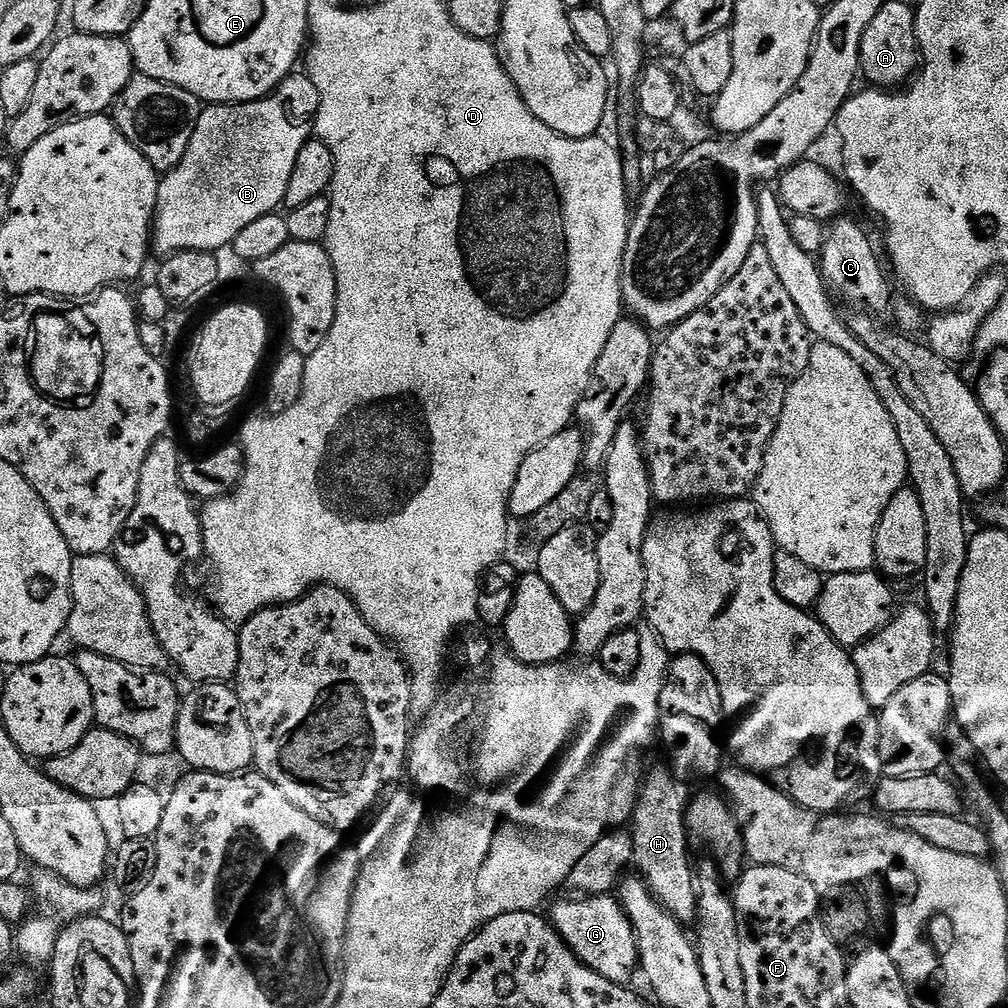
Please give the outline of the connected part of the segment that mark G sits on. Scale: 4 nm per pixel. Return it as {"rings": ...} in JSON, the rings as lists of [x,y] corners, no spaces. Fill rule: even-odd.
{"rings":[[[615,895],[585,896],[560,900],[552,908],[550,923],[566,942],[566,946],[594,974],[602,974],[615,984],[627,985],[632,975],[637,975],[640,955],[630,926],[630,918]]]}

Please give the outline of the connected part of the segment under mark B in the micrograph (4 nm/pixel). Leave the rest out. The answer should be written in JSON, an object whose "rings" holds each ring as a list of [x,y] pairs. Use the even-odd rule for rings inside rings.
{"rings":[[[296,70],[280,83],[275,94],[262,100],[207,105],[198,118],[190,146],[186,146],[186,154],[182,154],[182,162],[167,173],[158,186],[156,212],[152,215],[151,247],[163,254],[190,250],[219,253],[220,248],[227,249],[232,245],[250,222],[273,215],[286,198],[294,161],[302,146],[313,139],[319,101],[318,86],[314,86],[311,75],[303,76]]]}

